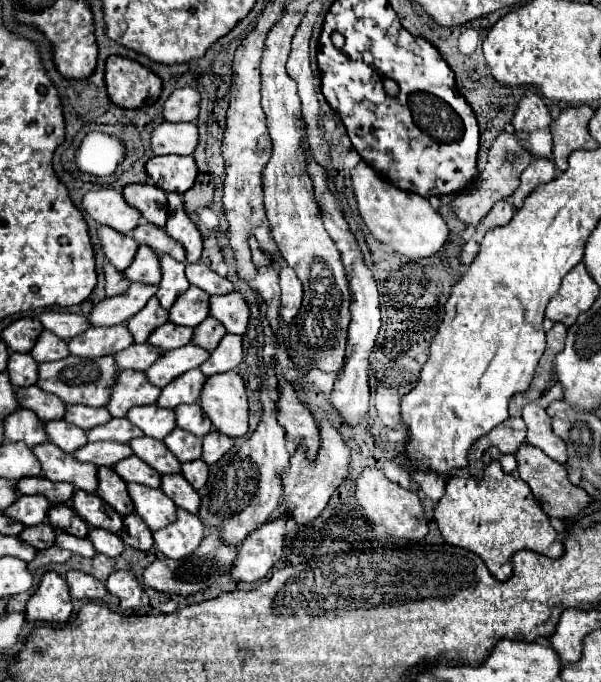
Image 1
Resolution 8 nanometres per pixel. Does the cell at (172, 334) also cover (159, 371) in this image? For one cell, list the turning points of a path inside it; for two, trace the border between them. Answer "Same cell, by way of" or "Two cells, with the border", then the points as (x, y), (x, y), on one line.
Two cells, with the border (164, 352), (172, 351), (173, 349), (183, 348), (185, 345), (191, 344), (192, 342)

